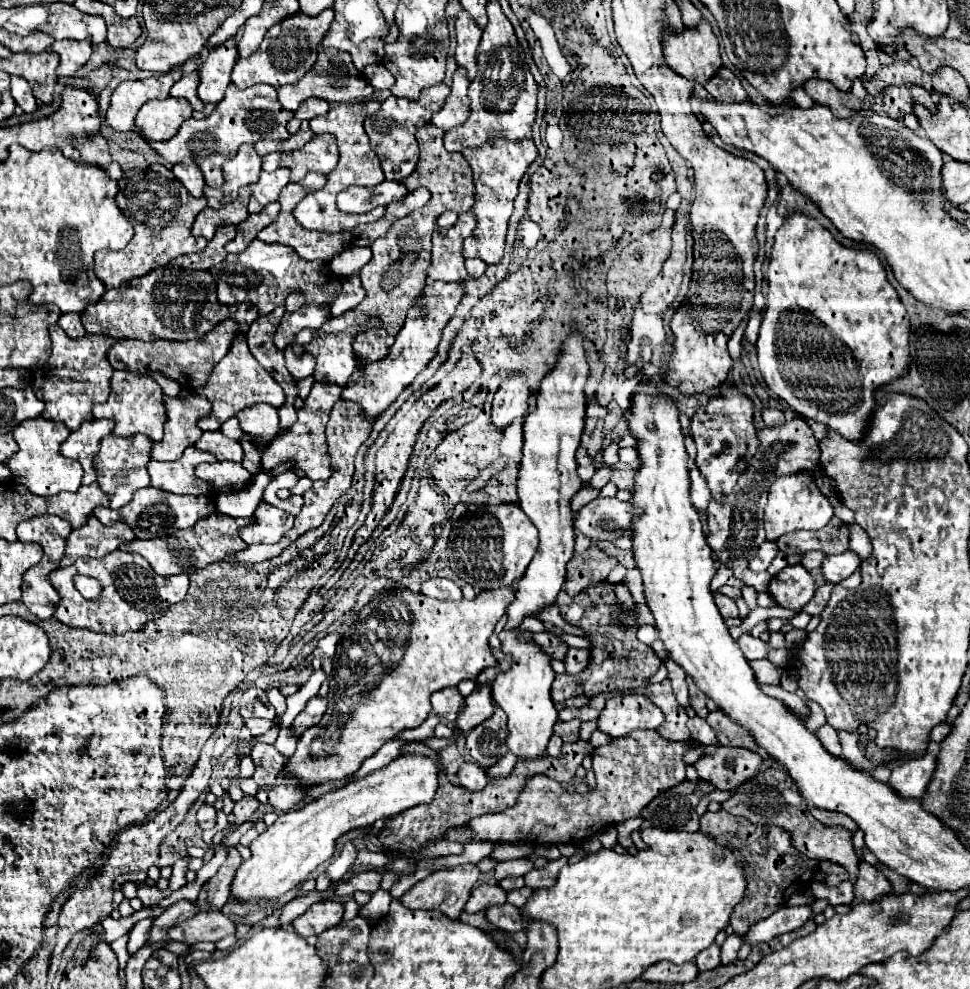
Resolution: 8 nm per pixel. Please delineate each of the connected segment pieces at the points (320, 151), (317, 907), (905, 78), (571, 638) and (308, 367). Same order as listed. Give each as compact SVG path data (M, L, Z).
M321 134L309 140L301 150L275 152L263 158L263 170L285 166L291 170L291 182L299 182L309 172L329 174L337 166L337 144L331 134Z
M323 900L313 904L303 916L295 918L293 930L301 936L301 938L309 938L309 936L317 936L329 928L333 928L333 924L339 924L343 916L343 906L337 900Z
M895 60L889 66L881 66L881 70L873 78L865 80L865 90L871 96L875 96L875 94L883 92L883 88L889 84L919 84L919 86L925 86L929 92L933 92L935 90L935 74L921 70L913 62Z
M562 634L561 639L570 647L582 648L587 650L591 648L590 641L585 637L578 637L571 634Z
M285 350L285 358L287 358L287 368L295 378L305 378L313 374L315 360L309 354L303 354L303 358L297 358L291 350Z

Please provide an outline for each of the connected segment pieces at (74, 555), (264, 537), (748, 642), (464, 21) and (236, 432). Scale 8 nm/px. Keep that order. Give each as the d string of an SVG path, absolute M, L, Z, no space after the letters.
M87 516L87 524L75 528L65 540L65 560L75 562L81 556L105 556L119 548L119 544L133 540L135 534L127 524L103 526L95 516Z
M261 500L253 512L253 522L241 528L245 544L275 544L293 526L293 516Z
M743 634L737 642L739 642L739 646L743 650L743 656L747 660L761 660L761 658L767 658L767 654L769 654L767 644L759 638L753 638L751 634Z
M461 10L455 22L455 30L457 30L457 50L455 50L455 62L457 66L467 70L469 80L475 80L477 76L477 64L475 64L475 54L477 54L477 46L481 40L481 30L477 28L477 24L471 20L471 16Z
M232 417L224 422L220 428L220 431L227 437L239 441L243 435L243 431L239 426L239 421L236 417Z

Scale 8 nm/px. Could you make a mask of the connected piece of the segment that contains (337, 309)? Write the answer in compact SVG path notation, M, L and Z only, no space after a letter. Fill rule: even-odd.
M357 274L349 276L345 280L345 284L342 284L342 290L339 296L331 304L331 314L333 317L341 316L345 312L355 308L357 304L360 304L365 296L365 290L361 286L361 280Z

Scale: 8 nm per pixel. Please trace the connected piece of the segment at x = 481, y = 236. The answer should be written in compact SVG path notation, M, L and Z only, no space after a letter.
M495 138L487 142L481 148L465 150L463 152L471 170L473 170L473 182L475 182L475 204L471 212L477 216L477 228L471 232L471 236L463 242L463 256L465 258L481 258L487 264L495 264L503 258L505 250L505 234L507 234L507 222L513 214L513 200L517 196L517 186L529 164L537 158L537 148L533 140L517 140L509 142L505 138Z

